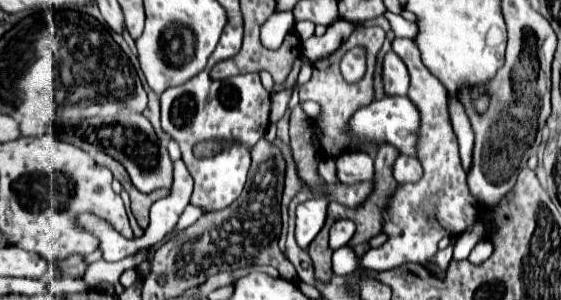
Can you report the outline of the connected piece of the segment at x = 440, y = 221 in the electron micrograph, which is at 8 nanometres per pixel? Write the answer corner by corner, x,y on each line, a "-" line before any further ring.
393,39
391,49
403,59
411,77
407,97
415,103
421,117
415,147
417,159
423,165
423,177
417,183
405,183
393,191
383,215
383,233
387,235
387,241
381,247
367,249
363,257
357,257
349,246
333,252
333,273
343,277
355,269
387,271
403,263
427,265
427,261
437,253
437,243
443,237
459,237
479,217
479,205
469,193
467,173
461,167
459,145
447,109
447,89
427,71
427,67
423,67
419,51
411,39

